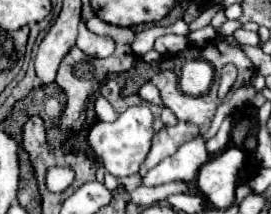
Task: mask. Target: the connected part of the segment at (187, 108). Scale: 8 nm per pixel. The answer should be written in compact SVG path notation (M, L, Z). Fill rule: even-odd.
M163 70L151 78L151 82L159 88L163 104L173 110L173 114L181 122L191 122L199 128L201 134L205 134L211 126L211 120L217 112L217 106L221 104L217 96L217 84L219 84L219 72L215 72L215 82L207 96L187 96L177 86L177 74L173 70Z

